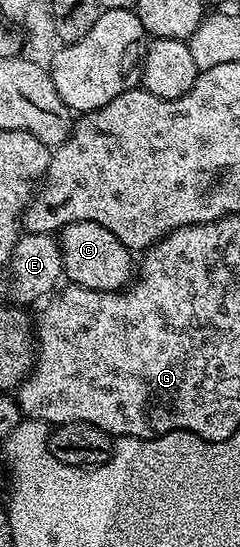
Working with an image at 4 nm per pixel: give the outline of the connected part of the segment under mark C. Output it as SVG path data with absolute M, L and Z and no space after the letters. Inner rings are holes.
M96 222L66 224L60 229L57 242L62 247L62 271L71 285L97 292L120 292L135 279L135 253L126 248L112 230Z

